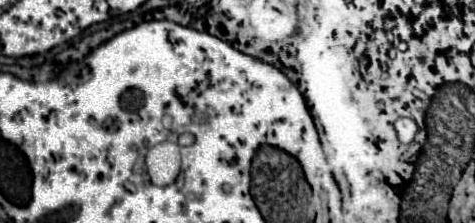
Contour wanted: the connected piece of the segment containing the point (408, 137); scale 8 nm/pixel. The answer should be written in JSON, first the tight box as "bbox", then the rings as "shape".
{"bbox":[394,118,418,144],"shape":[[[398,118],[394,122],[394,128],[396,128],[396,134],[398,134],[398,140],[404,142],[404,144],[410,144],[418,132],[418,126],[412,118]]]}

